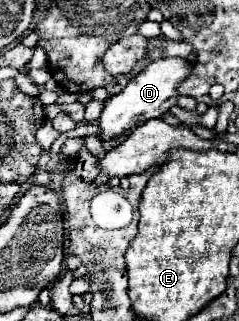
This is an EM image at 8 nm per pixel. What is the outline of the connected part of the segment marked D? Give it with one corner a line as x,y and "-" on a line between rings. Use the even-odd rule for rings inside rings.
159,58
153,60
145,70
141,70
125,88
123,92
111,96
101,112
103,120
99,118
99,138
109,140
117,138
119,134
127,132
129,128
135,128
137,124
147,122
149,118
161,118
175,102
177,102
177,88
179,84
193,72
195,64
185,58

